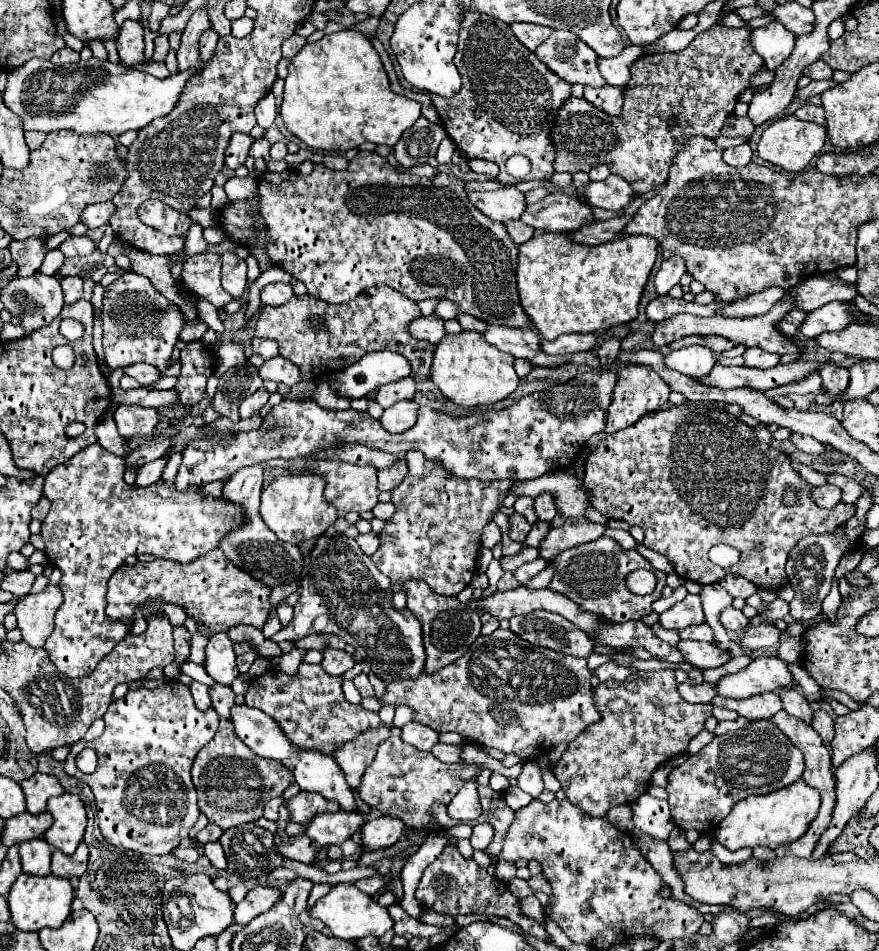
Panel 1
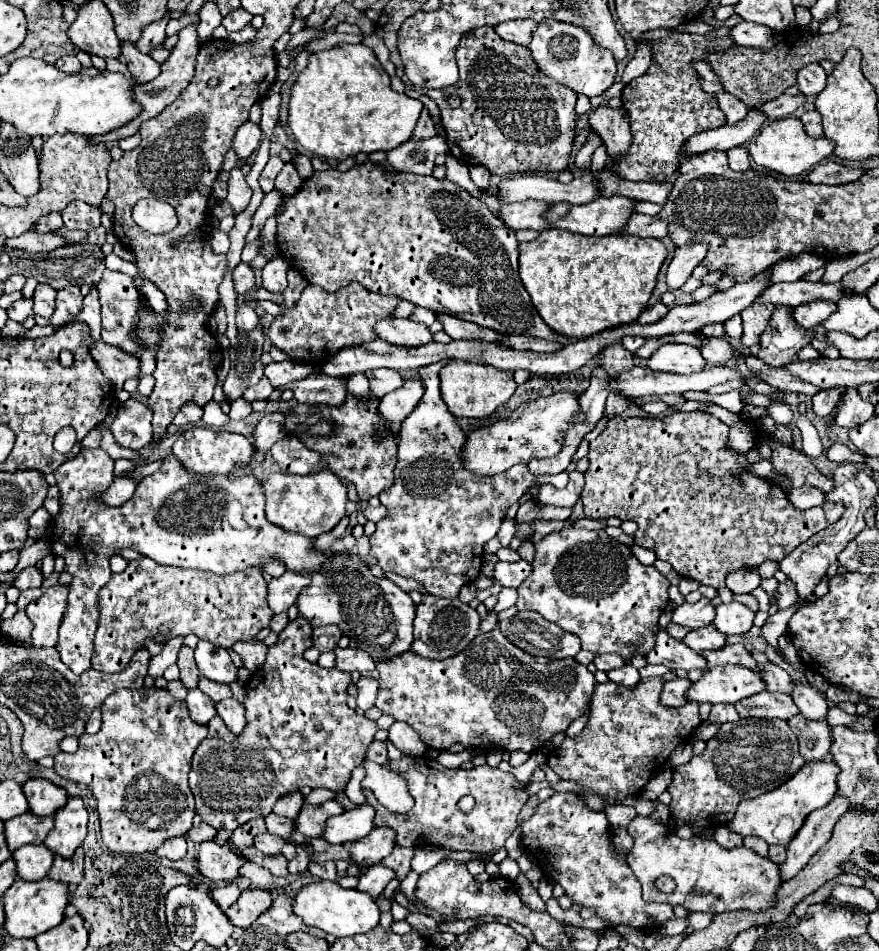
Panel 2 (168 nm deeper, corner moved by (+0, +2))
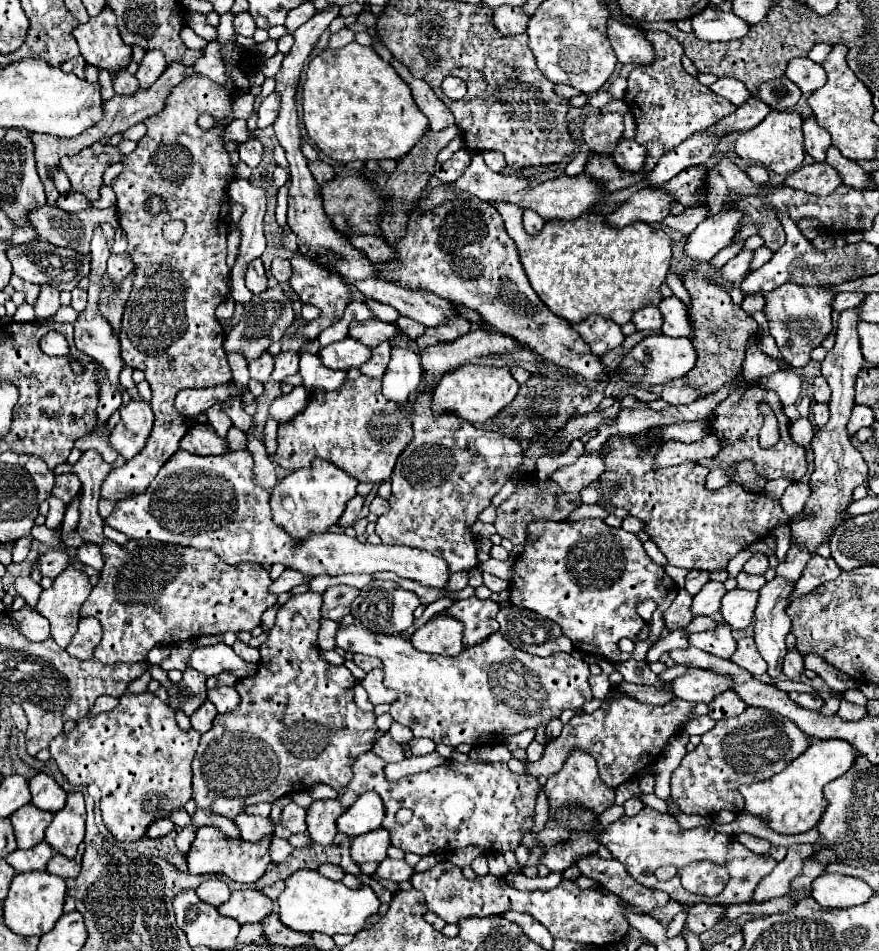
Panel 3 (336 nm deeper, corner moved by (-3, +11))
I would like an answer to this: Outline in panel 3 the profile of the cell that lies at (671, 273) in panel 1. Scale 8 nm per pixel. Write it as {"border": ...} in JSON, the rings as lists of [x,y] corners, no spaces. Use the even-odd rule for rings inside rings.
{"border":[[[729,209],[719,211],[717,215],[711,215],[707,221],[699,223],[685,245],[685,253],[689,255],[689,259],[693,259],[695,263],[711,261],[739,233],[743,215],[745,213],[739,209]]]}

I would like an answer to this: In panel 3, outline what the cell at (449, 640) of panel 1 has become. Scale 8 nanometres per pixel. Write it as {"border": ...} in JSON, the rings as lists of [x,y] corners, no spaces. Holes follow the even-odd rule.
{"border":[[[437,615],[429,619],[417,633],[413,633],[411,643],[417,651],[455,657],[463,651],[461,631],[463,625],[459,625],[459,621],[447,615]]]}

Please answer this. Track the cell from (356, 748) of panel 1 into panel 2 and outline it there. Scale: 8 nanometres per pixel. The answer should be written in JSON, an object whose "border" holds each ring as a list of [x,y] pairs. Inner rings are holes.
{"border":[[[374,740],[374,742],[368,746],[366,758],[368,758],[368,760],[372,760],[372,762],[376,762],[376,764],[384,764],[384,762],[388,762],[386,744],[384,744],[384,742],[378,742],[378,740]]]}

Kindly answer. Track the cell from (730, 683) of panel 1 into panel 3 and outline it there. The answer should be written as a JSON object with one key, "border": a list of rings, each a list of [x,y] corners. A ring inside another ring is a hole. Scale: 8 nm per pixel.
{"border":[[[687,669],[683,675],[671,681],[671,689],[677,699],[689,703],[709,703],[715,695],[731,689],[731,681],[705,669]]]}

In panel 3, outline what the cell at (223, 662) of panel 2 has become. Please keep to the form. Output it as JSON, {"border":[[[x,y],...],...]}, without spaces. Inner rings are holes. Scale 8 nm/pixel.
{"border":[[[225,643],[195,649],[187,661],[187,667],[195,669],[207,677],[229,671],[229,673],[235,673],[237,679],[245,679],[245,677],[251,677],[257,673],[257,663],[241,661],[241,657],[237,657],[235,651],[231,647],[227,647]]]}

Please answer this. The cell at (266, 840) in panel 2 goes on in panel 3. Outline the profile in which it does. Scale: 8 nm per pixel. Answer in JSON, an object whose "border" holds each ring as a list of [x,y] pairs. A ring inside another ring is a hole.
{"border":[[[239,813],[233,819],[233,823],[237,825],[237,829],[239,829],[239,833],[241,833],[241,837],[245,841],[257,841],[263,835],[273,833],[273,829],[275,829],[271,825],[271,819],[269,817],[251,817],[247,813]]]}

